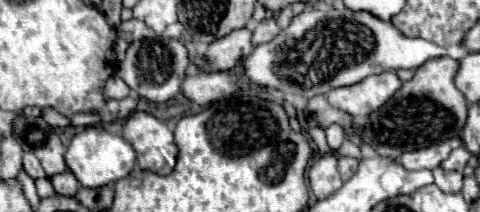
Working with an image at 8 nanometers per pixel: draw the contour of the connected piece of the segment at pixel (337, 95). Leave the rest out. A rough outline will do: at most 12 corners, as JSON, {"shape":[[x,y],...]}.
{"shape":[[388,70],[326,94],[330,106],[368,116],[402,86]]}

